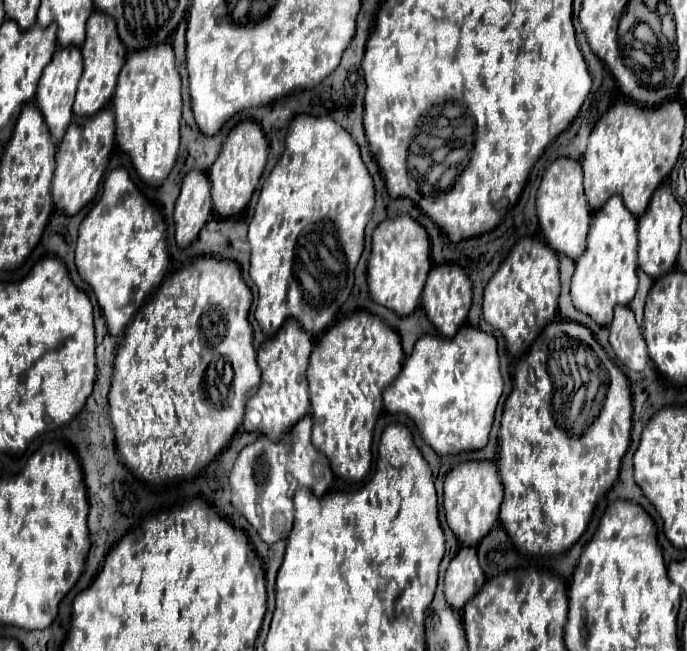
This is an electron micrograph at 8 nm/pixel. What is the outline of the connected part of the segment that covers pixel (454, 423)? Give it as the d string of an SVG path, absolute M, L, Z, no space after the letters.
M464 325L452 339L424 335L416 341L394 385L384 389L384 409L408 415L440 457L478 451L488 443L502 385L494 335Z

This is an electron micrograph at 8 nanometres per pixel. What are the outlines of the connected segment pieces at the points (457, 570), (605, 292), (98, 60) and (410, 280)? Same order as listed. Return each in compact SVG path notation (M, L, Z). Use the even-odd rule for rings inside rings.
M462 547L446 569L444 595L448 605L456 611L462 611L464 603L468 603L468 599L472 599L472 595L476 595L484 583L486 577L478 565L476 549Z
M620 195L608 199L608 203L594 213L588 233L588 249L576 261L572 277L572 301L574 307L586 313L594 323L608 327L612 323L612 311L616 305L628 305L638 287L638 219L624 207Z
M100 11L92 13L92 17L86 23L86 41L82 45L82 57L84 57L84 73L76 91L74 115L88 117L88 115L96 115L96 111L104 109L110 103L118 73L126 59L126 49L120 43L120 37L116 35L116 23L110 15L104 15Z
M410 215L386 219L374 229L372 253L368 259L368 293L374 303L384 305L398 317L412 315L420 305L420 293L430 269L430 241L426 229Z

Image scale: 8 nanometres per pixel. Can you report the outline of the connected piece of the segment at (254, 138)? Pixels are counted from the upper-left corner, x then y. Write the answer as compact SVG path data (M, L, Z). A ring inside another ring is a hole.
M244 121L228 133L218 159L214 161L214 165L208 171L213 211L216 214L220 217L234 217L246 209L246 205L258 185L258 179L264 171L266 157L268 157L268 143L266 143L266 136L258 123Z

